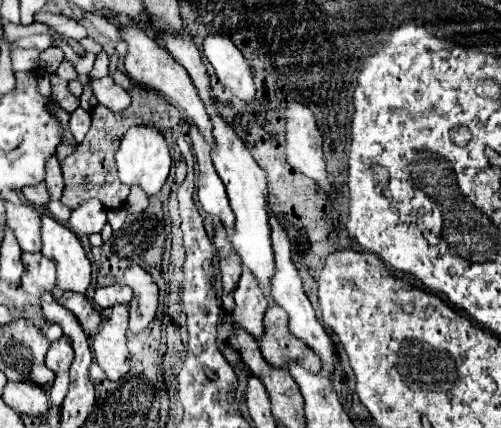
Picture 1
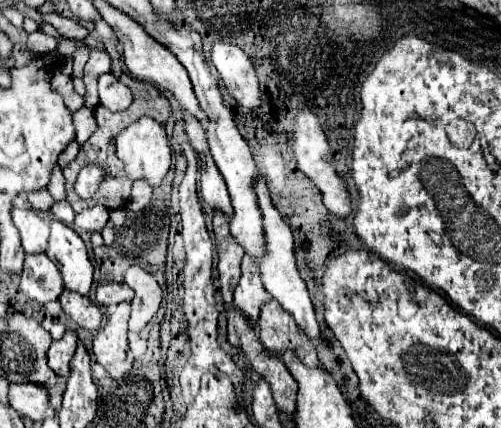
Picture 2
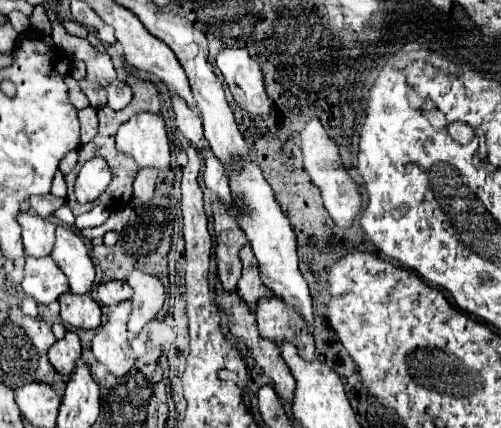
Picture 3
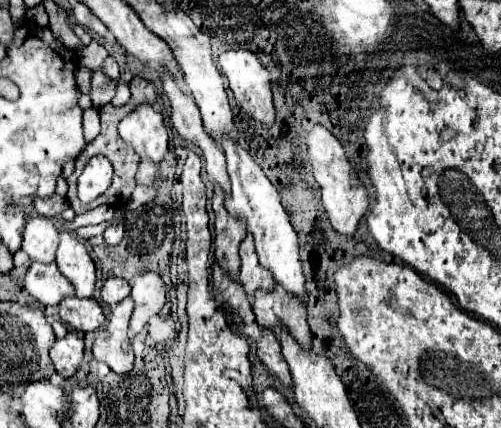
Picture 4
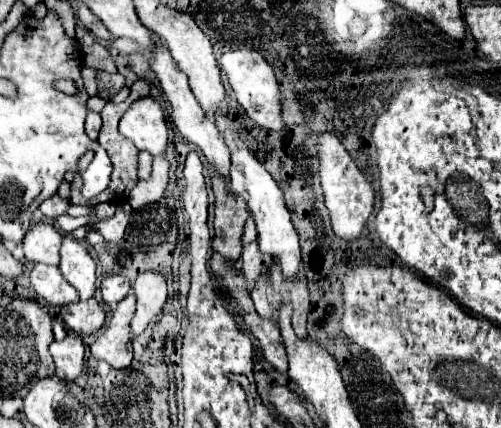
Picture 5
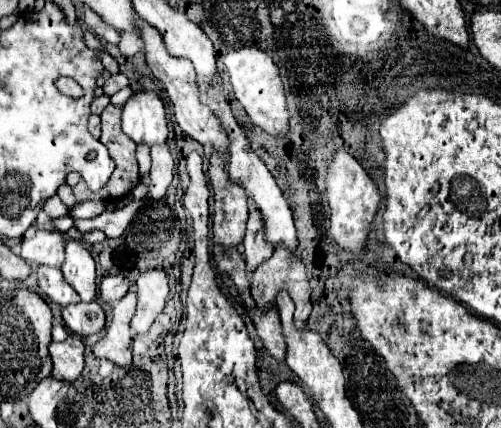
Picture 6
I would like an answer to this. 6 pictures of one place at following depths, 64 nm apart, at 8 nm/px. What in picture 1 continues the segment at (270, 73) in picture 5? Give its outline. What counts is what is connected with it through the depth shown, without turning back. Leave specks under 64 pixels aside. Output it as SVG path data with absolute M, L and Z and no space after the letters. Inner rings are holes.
M208 36L204 42L204 54L214 66L224 88L228 88L242 102L254 102L256 86L252 80L252 70L230 38Z

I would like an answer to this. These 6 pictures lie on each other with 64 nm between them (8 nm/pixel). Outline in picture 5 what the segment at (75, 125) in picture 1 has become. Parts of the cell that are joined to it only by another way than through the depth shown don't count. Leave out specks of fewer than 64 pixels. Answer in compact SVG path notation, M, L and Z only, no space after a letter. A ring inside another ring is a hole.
M88 112L88 118L86 118L86 134L88 134L92 140L98 138L100 126L102 126L100 114L96 114L96 112Z

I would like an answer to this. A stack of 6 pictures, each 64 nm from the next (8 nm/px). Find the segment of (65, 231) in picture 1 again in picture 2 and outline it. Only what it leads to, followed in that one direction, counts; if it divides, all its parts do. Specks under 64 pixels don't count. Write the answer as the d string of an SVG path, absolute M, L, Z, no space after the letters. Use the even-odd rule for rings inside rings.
M58 220L50 222L50 230L52 232L50 232L50 244L46 254L62 272L66 290L88 294L92 286L94 266L90 264L82 238L72 228L68 228Z

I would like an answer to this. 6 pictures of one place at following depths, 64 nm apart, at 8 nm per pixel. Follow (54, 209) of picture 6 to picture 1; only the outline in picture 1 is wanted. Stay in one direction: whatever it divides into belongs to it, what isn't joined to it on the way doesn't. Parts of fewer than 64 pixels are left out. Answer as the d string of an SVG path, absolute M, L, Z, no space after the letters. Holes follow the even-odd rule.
M38 184L38 186L32 186L32 188L24 188L22 194L26 196L28 202L32 202L34 206L46 206L50 202L48 198L48 190L46 190L46 184Z

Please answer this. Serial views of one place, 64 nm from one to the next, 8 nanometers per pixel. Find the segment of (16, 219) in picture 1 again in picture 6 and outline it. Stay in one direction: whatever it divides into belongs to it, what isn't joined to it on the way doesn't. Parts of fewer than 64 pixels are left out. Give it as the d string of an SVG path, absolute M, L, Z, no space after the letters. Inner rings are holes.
M34 230L22 240L22 258L28 264L44 264L60 268L64 264L64 236L60 232Z

